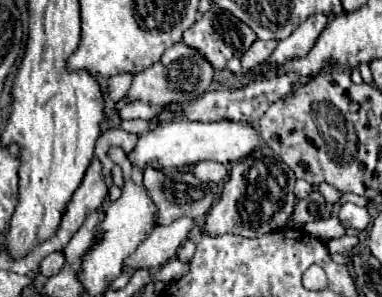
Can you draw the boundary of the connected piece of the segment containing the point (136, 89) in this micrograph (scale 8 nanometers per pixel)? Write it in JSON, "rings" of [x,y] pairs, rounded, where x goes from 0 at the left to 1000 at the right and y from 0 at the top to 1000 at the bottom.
{"rings":[[[466,141],[455,148],[450,162],[440,162],[419,202],[424,215],[398,215],[393,229],[361,242],[346,269],[346,290],[330,316],[330,337],[335,343],[382,343],[393,357],[440,357],[440,350],[492,350],[513,330],[524,330],[550,276],[555,276],[555,256],[560,256],[560,229],[534,202],[534,189],[508,168],[508,162],[492,162],[487,148]]]}

